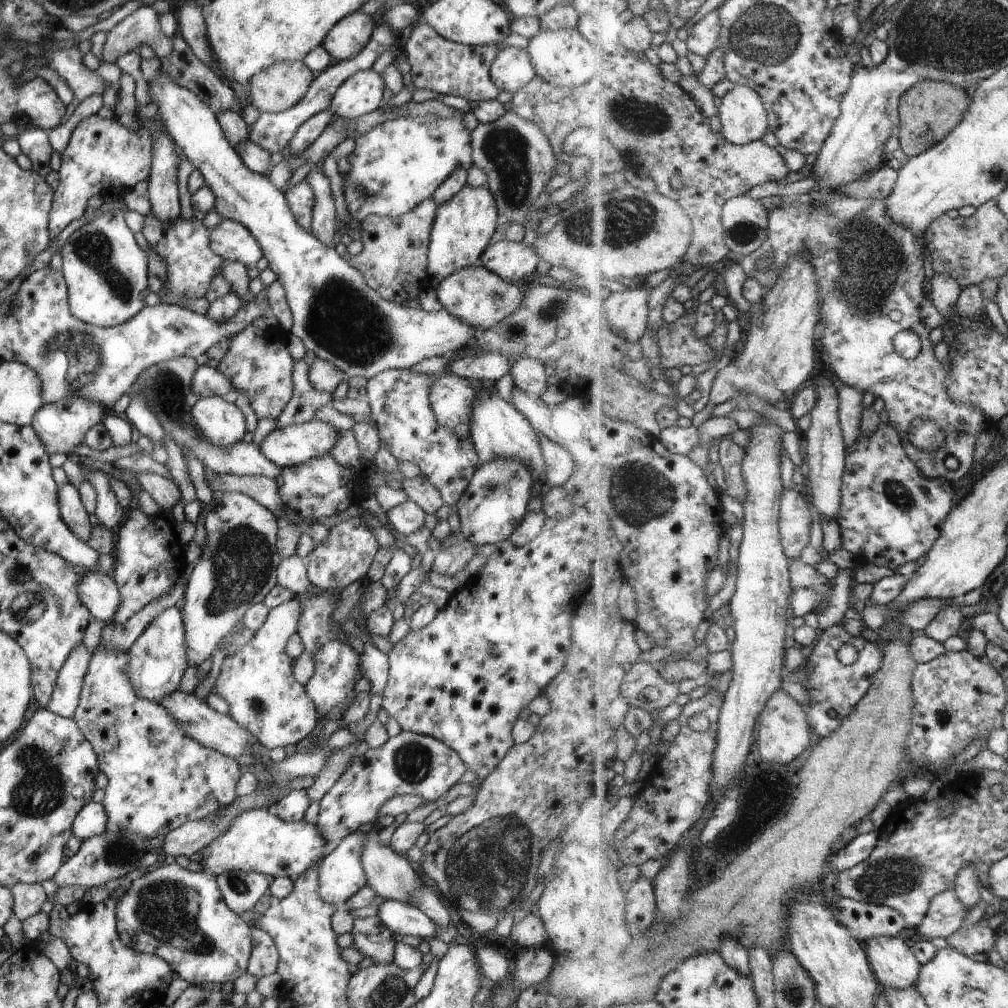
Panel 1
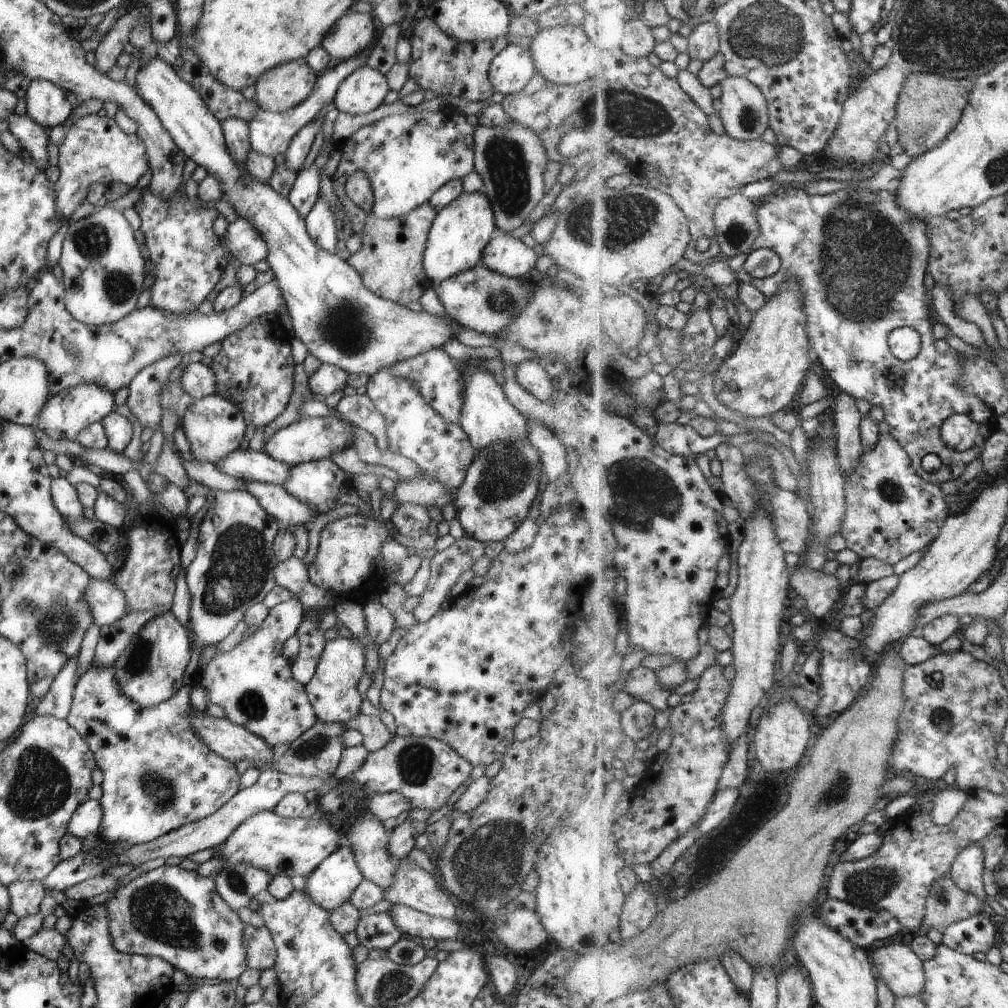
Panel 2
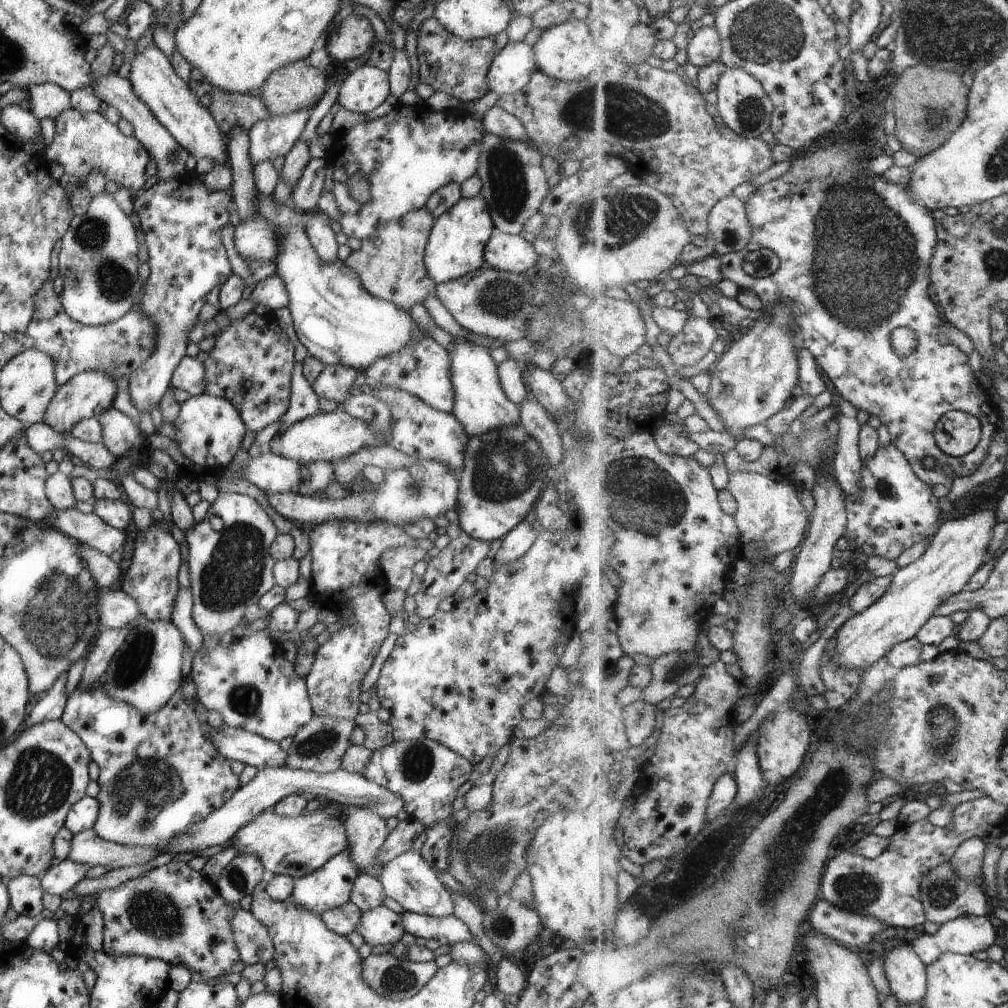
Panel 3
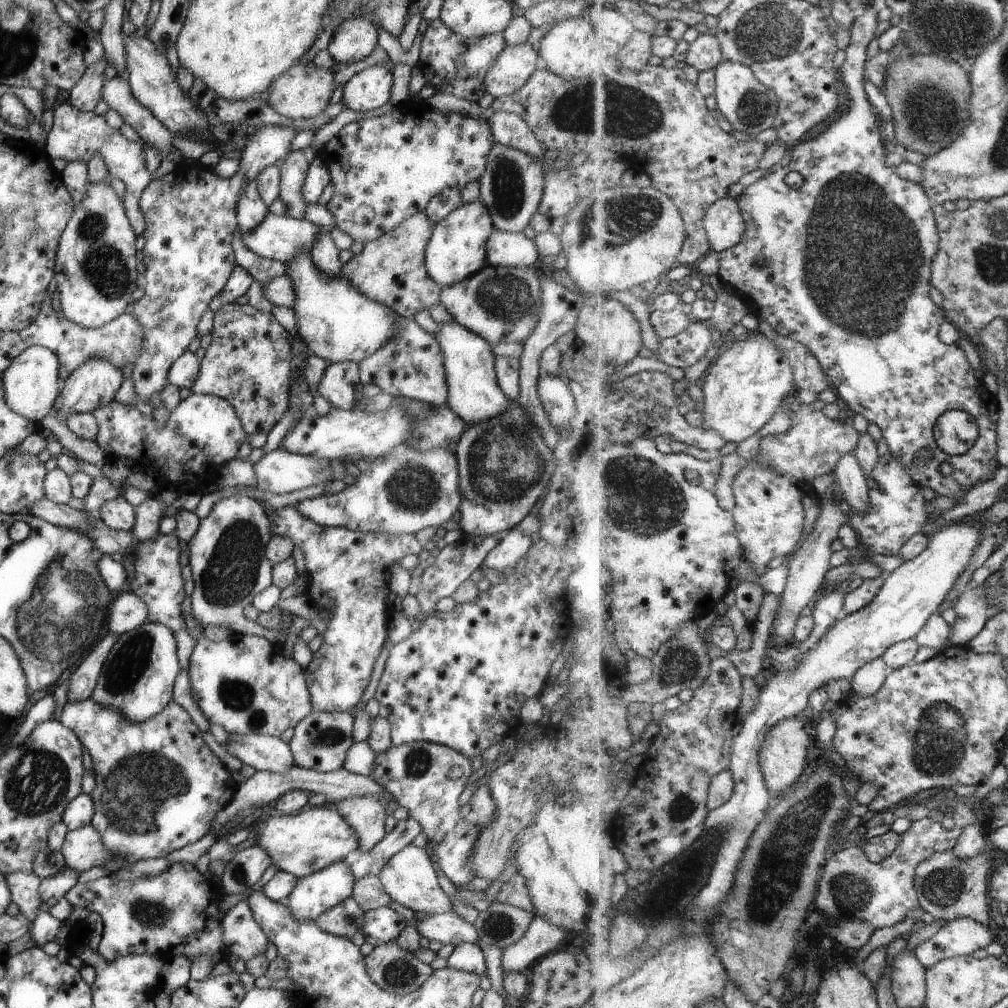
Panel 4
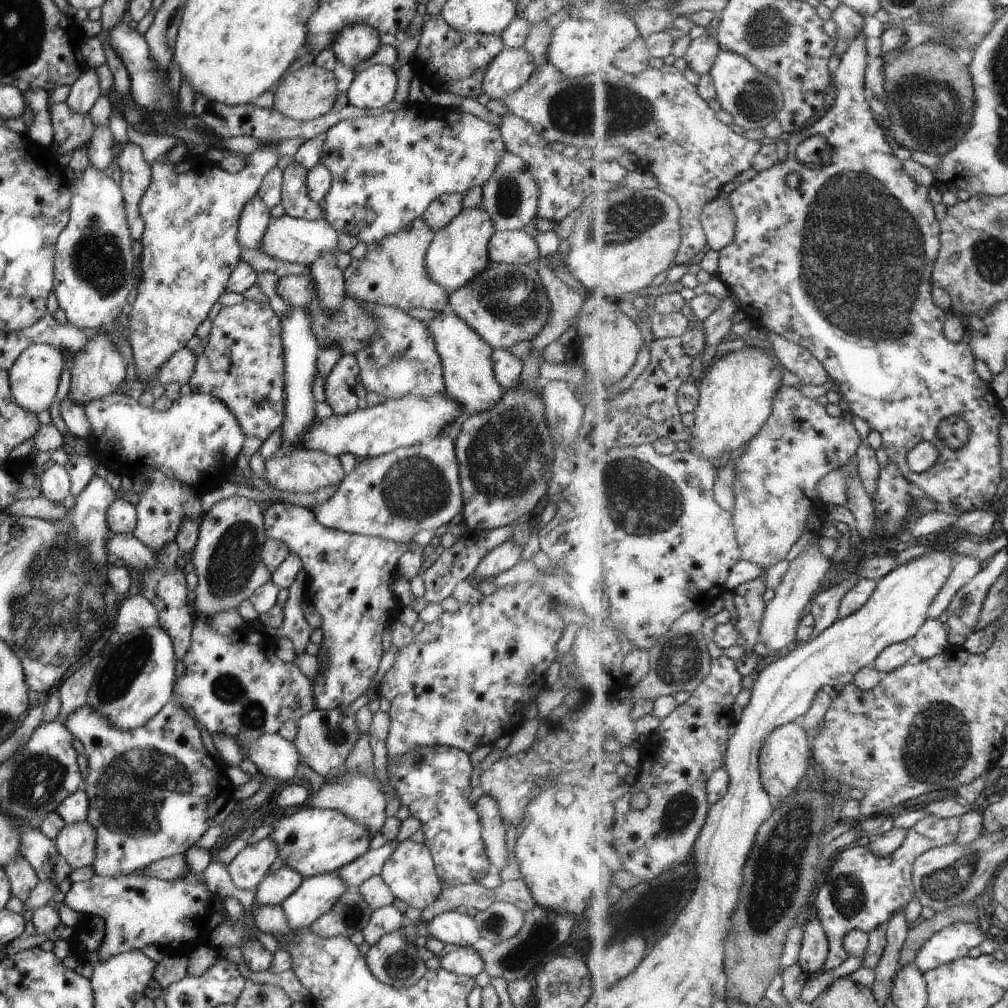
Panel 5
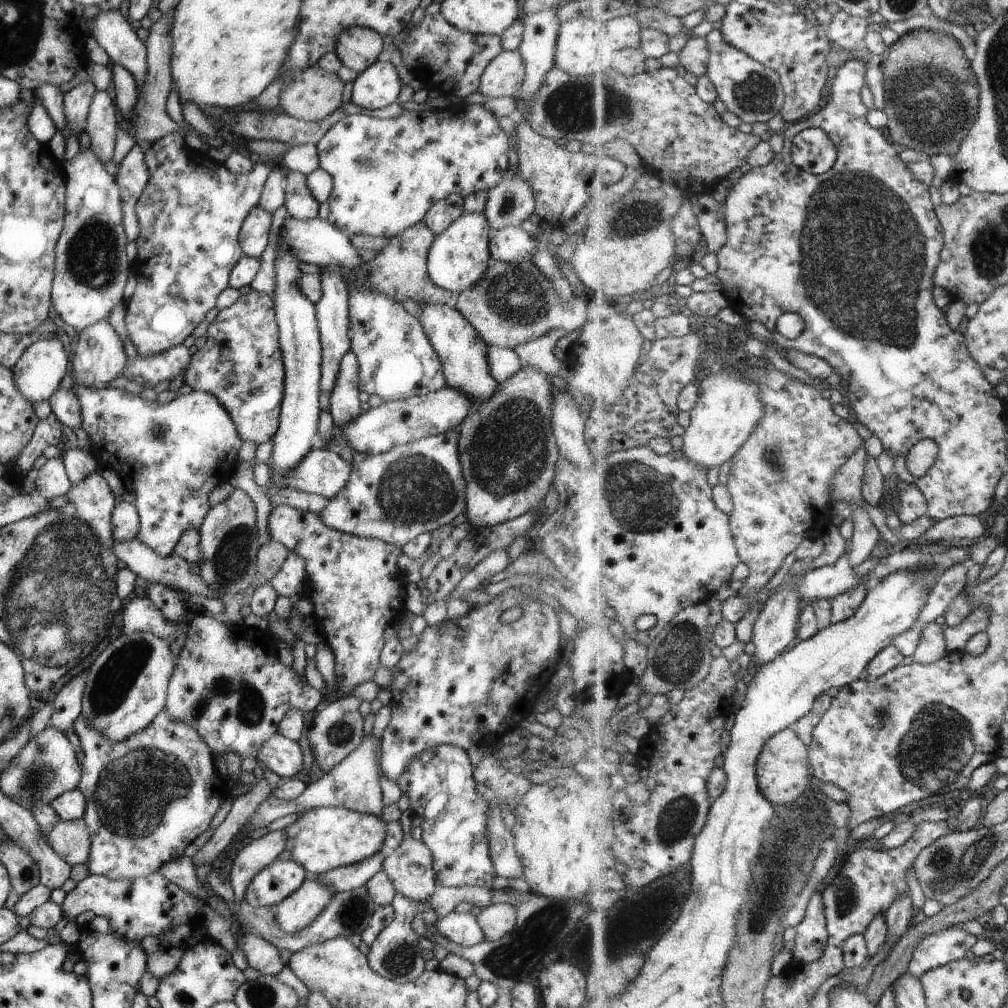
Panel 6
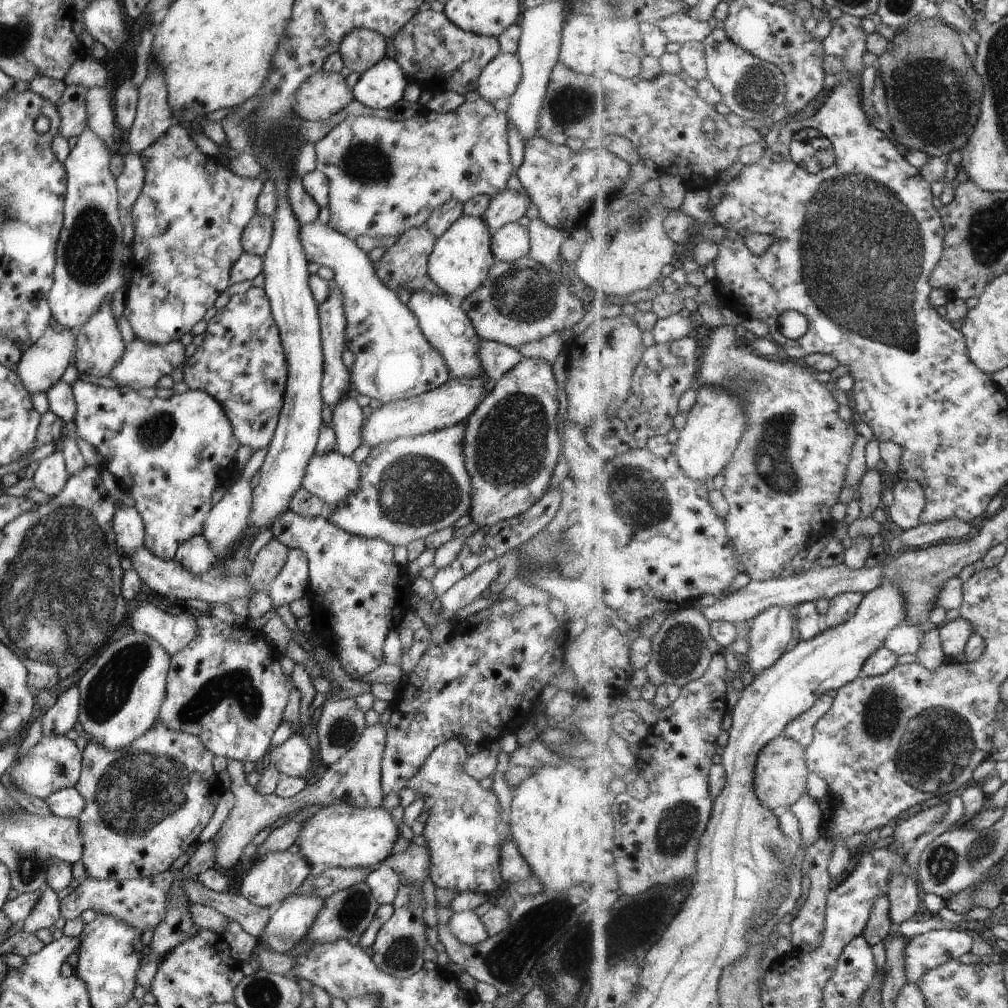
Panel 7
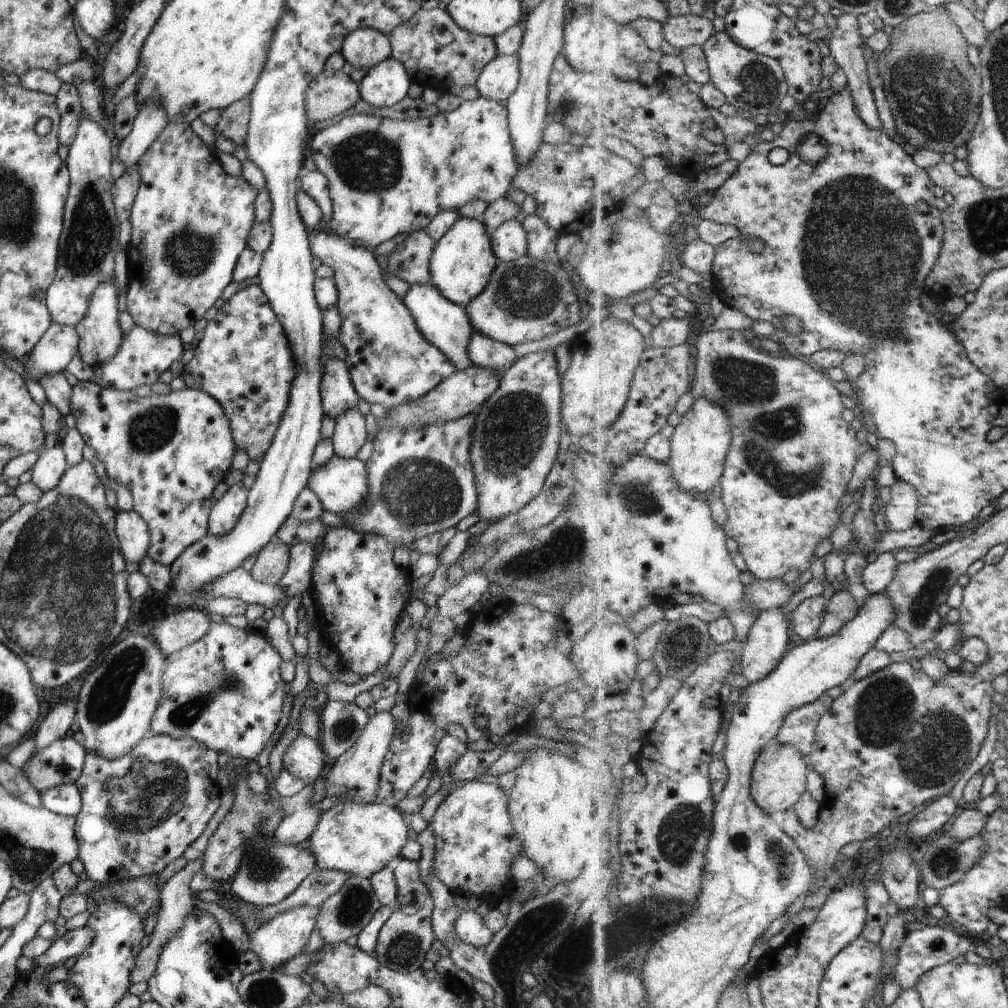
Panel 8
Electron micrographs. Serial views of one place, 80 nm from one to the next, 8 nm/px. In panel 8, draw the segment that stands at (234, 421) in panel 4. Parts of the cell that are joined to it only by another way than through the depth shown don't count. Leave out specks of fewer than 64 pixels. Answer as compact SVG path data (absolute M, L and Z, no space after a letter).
M78 381L71 388L69 412L75 419L74 428L81 434L85 447L91 448L92 455L103 464L107 477L131 493L132 510L145 520L149 530L146 556L152 562L170 566L189 544L207 535L212 492L217 484L224 482L236 452L229 422L221 406L211 396L186 387L139 398L131 389L121 391L101 387L91 381Z

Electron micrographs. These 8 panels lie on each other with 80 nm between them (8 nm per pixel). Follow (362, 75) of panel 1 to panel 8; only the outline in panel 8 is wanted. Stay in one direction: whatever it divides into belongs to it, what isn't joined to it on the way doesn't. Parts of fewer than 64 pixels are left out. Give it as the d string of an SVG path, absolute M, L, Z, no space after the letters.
M385 58L373 66L358 83L360 100L374 108L394 106L408 92L411 80L403 66L393 58Z

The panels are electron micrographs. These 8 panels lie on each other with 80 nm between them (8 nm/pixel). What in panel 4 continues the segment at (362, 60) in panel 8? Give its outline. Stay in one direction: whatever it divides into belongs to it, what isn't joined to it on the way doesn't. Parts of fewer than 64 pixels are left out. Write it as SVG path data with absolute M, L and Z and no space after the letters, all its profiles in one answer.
M349 18L335 28L326 50L335 63L347 66L366 58L376 45L376 26L363 18Z

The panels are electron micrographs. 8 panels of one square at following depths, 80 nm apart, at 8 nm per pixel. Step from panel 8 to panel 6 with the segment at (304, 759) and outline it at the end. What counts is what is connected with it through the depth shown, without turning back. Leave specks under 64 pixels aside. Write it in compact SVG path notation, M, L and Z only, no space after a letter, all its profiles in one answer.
M275 733L261 744L256 761L263 770L268 769L280 778L291 778L302 770L302 755L297 742Z

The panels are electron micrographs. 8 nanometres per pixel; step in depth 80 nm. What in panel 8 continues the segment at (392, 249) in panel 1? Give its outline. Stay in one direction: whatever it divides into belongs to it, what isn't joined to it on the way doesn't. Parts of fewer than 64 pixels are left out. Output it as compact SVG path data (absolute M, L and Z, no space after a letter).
M424 229L412 231L391 254L387 254L385 271L409 284L429 283L429 260L436 243Z

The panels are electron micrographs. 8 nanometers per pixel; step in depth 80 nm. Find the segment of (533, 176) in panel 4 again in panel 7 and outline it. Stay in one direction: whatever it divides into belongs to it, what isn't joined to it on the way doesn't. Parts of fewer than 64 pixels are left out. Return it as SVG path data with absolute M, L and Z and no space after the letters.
M501 190L490 198L487 209L481 218L491 234L501 226L521 219L529 204L530 199L526 192Z

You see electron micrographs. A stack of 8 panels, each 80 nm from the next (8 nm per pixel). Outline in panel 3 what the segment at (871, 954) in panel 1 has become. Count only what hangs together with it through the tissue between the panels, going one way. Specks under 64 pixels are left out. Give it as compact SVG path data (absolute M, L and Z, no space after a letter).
M911 944L893 947L879 955L885 960L892 994L901 1004L921 1004L928 992L927 966Z

